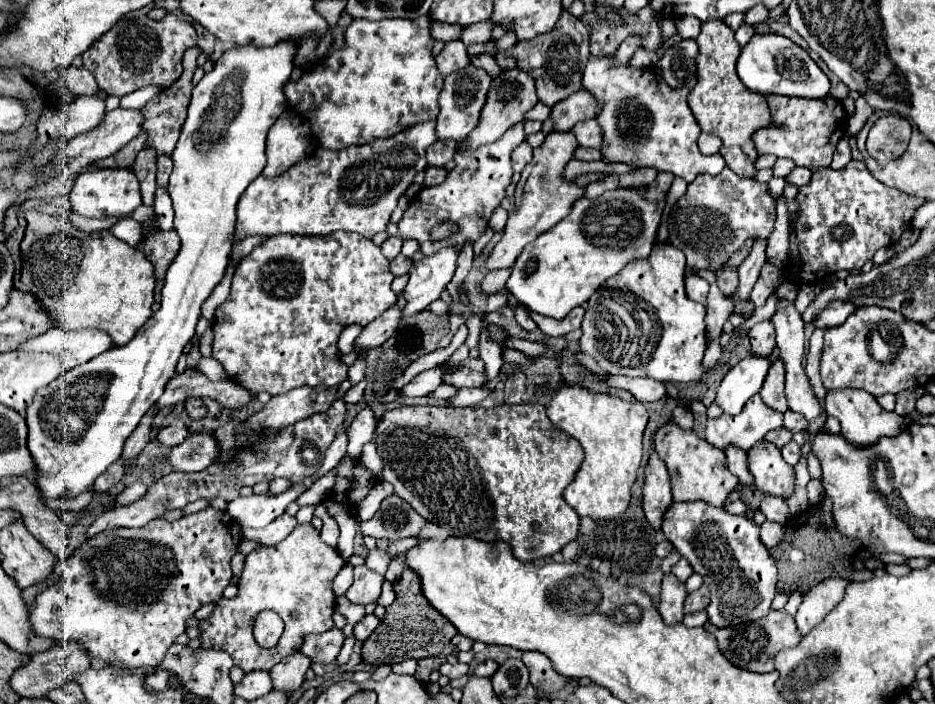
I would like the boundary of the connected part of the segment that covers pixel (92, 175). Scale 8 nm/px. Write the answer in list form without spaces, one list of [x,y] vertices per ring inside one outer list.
[[[91,168],[75,178],[75,184],[69,194],[73,212],[85,218],[123,218],[141,206],[139,180],[129,168]]]

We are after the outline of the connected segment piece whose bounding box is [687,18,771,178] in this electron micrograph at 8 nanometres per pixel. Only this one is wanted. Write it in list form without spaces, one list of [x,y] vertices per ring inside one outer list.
[[[711,18],[701,24],[701,34],[697,36],[699,54],[697,54],[697,84],[687,96],[689,108],[693,110],[699,126],[707,134],[715,134],[723,140],[721,156],[727,166],[739,174],[751,178],[757,170],[753,166],[757,150],[751,142],[751,134],[763,126],[771,124],[771,114],[765,102],[765,96],[755,94],[743,86],[735,72],[735,62],[739,58],[741,46],[735,40],[735,32],[719,18]]]

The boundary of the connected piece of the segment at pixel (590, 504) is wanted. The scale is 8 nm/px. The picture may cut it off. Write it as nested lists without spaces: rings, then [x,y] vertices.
[[[561,386],[555,390],[551,402],[547,404],[547,416],[555,426],[571,434],[583,446],[585,458],[581,468],[577,470],[575,480],[565,488],[565,502],[579,514],[589,516],[593,520],[611,520],[621,516],[631,500],[631,486],[637,478],[639,462],[641,462],[641,438],[647,426],[647,410],[641,402],[623,402],[621,398],[605,392],[593,392],[581,386]]]

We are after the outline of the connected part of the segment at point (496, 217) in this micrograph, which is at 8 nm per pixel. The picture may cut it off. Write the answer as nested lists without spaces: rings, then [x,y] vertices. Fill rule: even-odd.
[[[499,206],[499,208],[493,212],[491,220],[489,220],[489,228],[491,228],[493,232],[501,232],[503,226],[505,226],[505,218],[507,218],[507,212]]]

